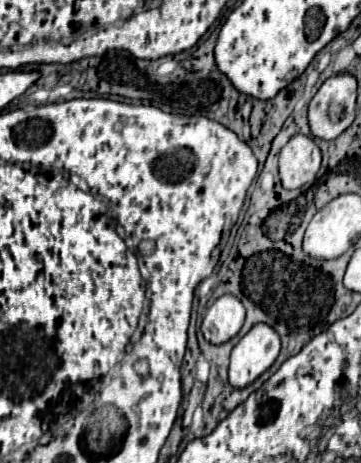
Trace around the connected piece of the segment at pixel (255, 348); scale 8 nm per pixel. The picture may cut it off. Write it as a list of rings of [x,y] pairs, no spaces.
[[[253,326],[233,348],[229,364],[229,384],[245,388],[271,368],[279,354],[281,342],[269,326]]]

